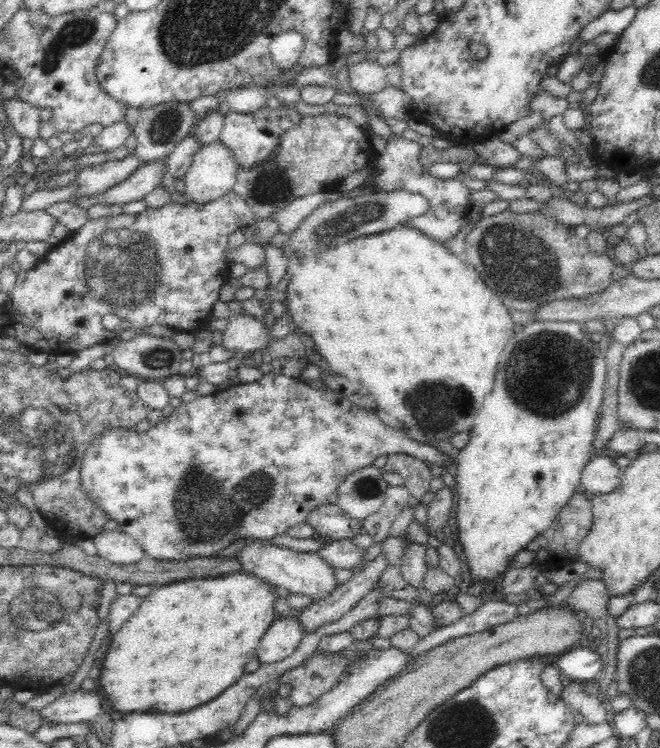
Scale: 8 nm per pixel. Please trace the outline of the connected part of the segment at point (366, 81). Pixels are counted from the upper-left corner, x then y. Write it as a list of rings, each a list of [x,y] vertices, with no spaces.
[[[364,59],[348,66],[349,86],[359,95],[371,95],[386,88],[386,73],[378,61]]]

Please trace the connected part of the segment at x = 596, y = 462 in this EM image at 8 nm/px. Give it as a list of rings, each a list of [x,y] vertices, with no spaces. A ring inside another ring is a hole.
[[[596,456],[582,469],[581,484],[588,492],[608,494],[616,490],[620,484],[622,468],[616,465],[614,459],[608,456]]]

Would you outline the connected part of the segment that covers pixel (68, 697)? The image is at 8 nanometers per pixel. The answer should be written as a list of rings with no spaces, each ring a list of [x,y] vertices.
[[[77,689],[68,691],[39,711],[39,716],[48,718],[52,723],[70,724],[91,723],[103,713],[102,695],[91,690]]]

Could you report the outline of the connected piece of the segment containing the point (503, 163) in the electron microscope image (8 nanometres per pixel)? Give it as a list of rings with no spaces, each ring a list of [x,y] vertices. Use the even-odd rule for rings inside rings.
[[[497,136],[486,138],[486,140],[474,144],[472,148],[480,162],[496,168],[508,167],[520,158],[520,153],[512,143],[504,142]]]

